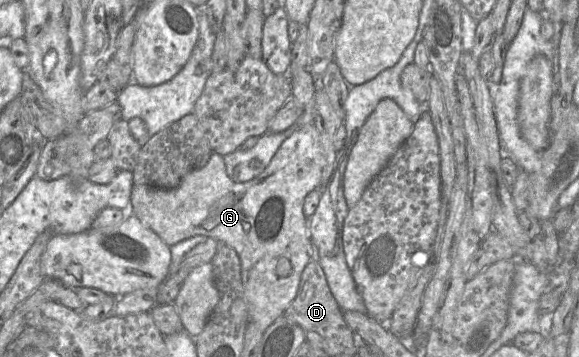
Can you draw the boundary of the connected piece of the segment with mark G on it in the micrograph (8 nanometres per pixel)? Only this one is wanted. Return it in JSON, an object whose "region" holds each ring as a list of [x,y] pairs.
{"region":[[[313,124],[301,126],[291,136],[283,141],[271,162],[266,169],[256,178],[240,183],[232,181],[226,173],[226,166],[224,157],[215,152],[209,161],[201,168],[190,171],[181,181],[181,183],[174,189],[162,189],[149,185],[134,185],[131,192],[130,203],[132,211],[135,216],[148,228],[153,230],[168,246],[173,246],[185,239],[196,235],[204,235],[208,238],[214,238],[219,243],[224,243],[228,247],[234,249],[241,261],[241,277],[244,286],[244,293],[248,304],[249,319],[255,323],[256,326],[264,332],[276,319],[281,317],[285,310],[290,306],[295,299],[300,281],[301,275],[306,265],[311,261],[312,241],[308,231],[308,219],[303,213],[303,204],[306,195],[314,189],[319,189],[321,186],[321,177],[323,168],[325,166],[325,158],[320,148],[320,141],[318,132]]]}

